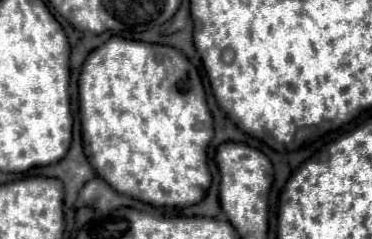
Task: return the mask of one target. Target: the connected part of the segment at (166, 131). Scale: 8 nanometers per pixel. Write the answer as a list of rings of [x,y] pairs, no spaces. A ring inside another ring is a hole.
[[[118,36],[110,37],[106,42],[92,50],[85,58],[82,72],[80,72],[80,80],[78,80],[78,90],[80,90],[80,116],[82,116],[82,140],[84,140],[84,152],[92,164],[92,168],[96,170],[96,174],[100,178],[104,178],[116,192],[132,196],[136,200],[142,200],[146,204],[152,206],[174,206],[174,208],[184,208],[184,206],[192,206],[198,204],[212,182],[210,170],[208,170],[208,144],[214,136],[214,126],[212,126],[212,114],[206,106],[206,96],[204,96],[204,86],[200,80],[200,74],[196,72],[196,68],[192,68],[190,60],[184,58],[180,54],[178,58],[178,50],[164,46],[164,44],[146,44],[146,42],[127,40]]]

